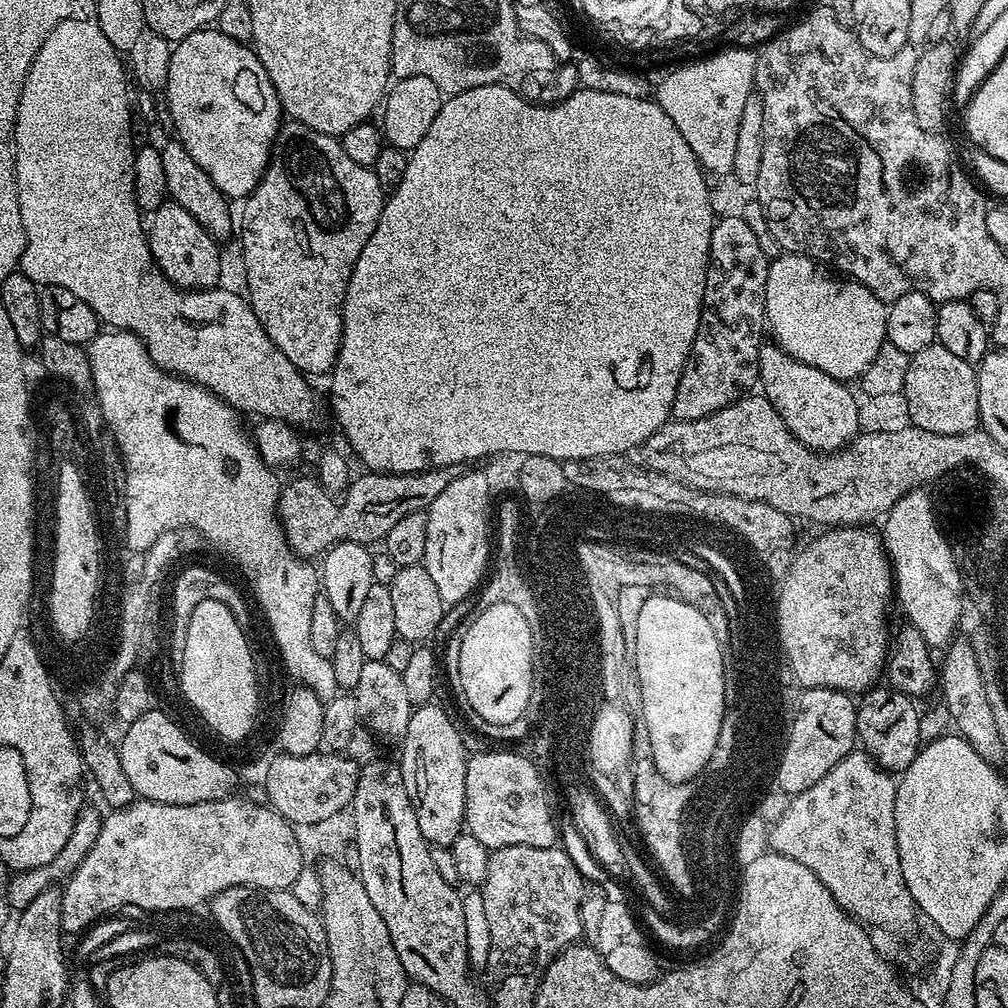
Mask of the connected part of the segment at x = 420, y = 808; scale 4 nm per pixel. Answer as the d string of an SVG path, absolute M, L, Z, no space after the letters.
M429 702L417 707L409 720L409 730L402 741L404 753L398 764L404 772L404 784L416 805L418 830L422 830L429 845L451 846L465 831L466 766L469 753L464 752L464 740L456 724L436 705Z

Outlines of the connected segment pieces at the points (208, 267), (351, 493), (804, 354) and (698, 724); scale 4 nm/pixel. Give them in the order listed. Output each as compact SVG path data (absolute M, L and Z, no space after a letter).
M165 202L162 207L151 213L149 223L146 228L148 237L148 245L150 246L150 254L152 260L156 264L160 272L167 278L171 284L175 284L177 288L185 290L203 290L206 288L215 288L221 283L220 280L220 248L221 245L206 230L202 230L202 226L198 226L198 222L194 222L186 210L182 210L182 206Z
M451 464L414 473L364 472L349 483L341 504L317 479L298 478L281 489L278 515L285 540L302 558L319 557L340 541L356 541L369 546L379 543L399 519L406 514L425 511L465 471L465 465Z
M780 254L780 257L773 259L768 265L768 277L766 278L766 302L764 303L764 314L766 317L767 327L770 329L771 339L780 345L785 354L793 356L798 362L806 366L814 366L826 374L830 374L836 380L845 382L855 381L870 366L874 360L874 354L886 342L886 318L888 317L888 304L880 300L865 284L858 284L851 278L837 278L835 275L827 276L825 269L817 261L811 260L808 256L799 254Z
M649 595L638 614L634 679L641 686L654 766L670 784L698 776L700 764L712 752L716 724L720 724L720 652L716 647L721 643L721 637L710 630L710 622L675 595Z

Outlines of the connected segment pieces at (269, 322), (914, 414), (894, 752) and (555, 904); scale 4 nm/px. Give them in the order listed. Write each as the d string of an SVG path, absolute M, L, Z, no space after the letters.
M289 119L281 123L280 132L276 136L276 142L272 145L272 158L268 162L268 168L262 174L258 186L243 201L244 217L238 220L238 236L240 232L240 244L244 247L244 280L248 283L246 299L252 305L254 314L258 322L266 330L270 342L294 362L294 366L299 372L307 374L309 377L320 376L331 373L332 367L336 364L336 359L340 353L340 339L344 333L344 295L350 282L350 274L354 270L354 262L358 262L358 254L362 254L362 246L370 242L370 234L378 226L378 218L384 209L386 199L385 189L381 188L375 171L366 166L358 166L358 162L353 162L342 150L339 139L335 136L327 136L318 130L310 130L297 120Z
M934 343L926 346L926 350L911 353L910 370L906 370L903 393L906 400L910 400L906 403L913 425L917 422L948 422L948 426L944 424L944 430L954 430L956 426L956 434L977 431L980 415L976 368L955 354L950 354L946 346Z
M873 686L859 697L856 704L856 735L859 747L881 768L899 774L910 766L910 762L914 762L922 747L920 712L916 709L917 701L913 697L880 687Z
M506 846L505 848L495 849L488 858L488 877L484 879L482 885L482 893L485 900L486 919L490 926L490 938L492 944L506 944L508 942L508 934L514 936L514 930L532 930L532 924L536 920L536 926L542 922L546 926L584 926L584 915L580 912L583 906L586 893L584 893L586 881L574 862L570 860L563 848L560 846L554 848L539 848L538 846Z

